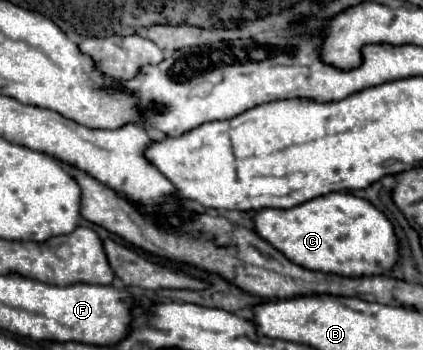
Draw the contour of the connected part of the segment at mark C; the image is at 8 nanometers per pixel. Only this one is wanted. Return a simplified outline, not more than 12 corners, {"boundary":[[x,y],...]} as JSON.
{"boundary":[[328,193],[262,209],[262,239],[312,271],[372,277],[400,263],[370,201]]}

